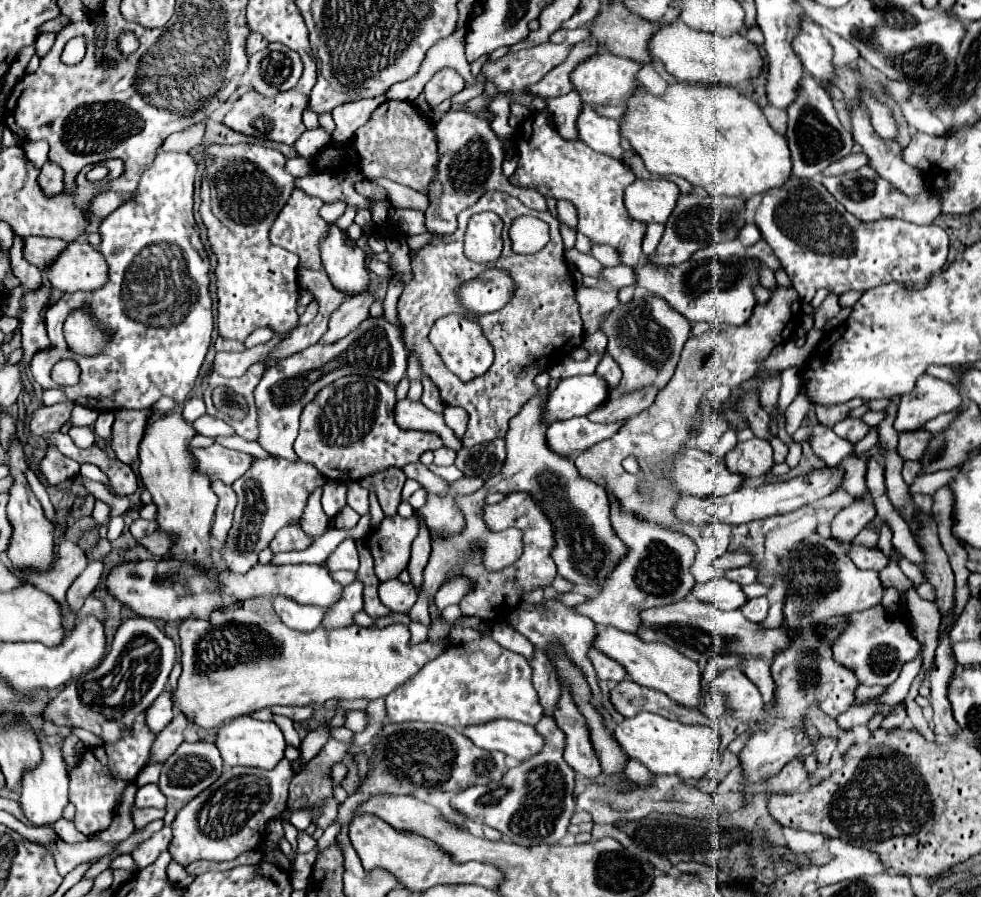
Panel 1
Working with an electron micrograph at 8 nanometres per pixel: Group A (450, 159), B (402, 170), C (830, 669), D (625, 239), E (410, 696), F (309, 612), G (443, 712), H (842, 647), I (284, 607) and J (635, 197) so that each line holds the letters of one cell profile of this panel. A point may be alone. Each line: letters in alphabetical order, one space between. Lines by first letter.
A
B
C
D
E G
F I
H
J

